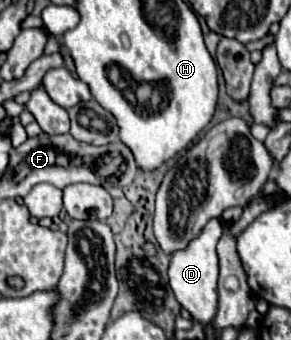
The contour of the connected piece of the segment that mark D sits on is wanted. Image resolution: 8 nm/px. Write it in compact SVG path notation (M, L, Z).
M211 218L201 234L193 238L187 248L171 254L169 262L169 286L177 298L177 302L191 312L193 320L201 324L209 324L217 310L217 276L219 276L219 258L217 258L217 242L223 234L223 224L219 218Z

